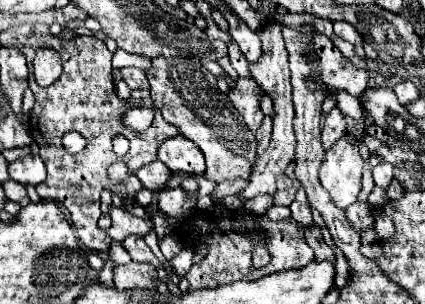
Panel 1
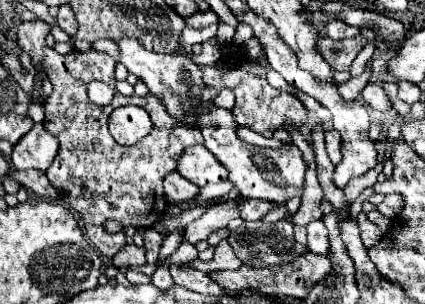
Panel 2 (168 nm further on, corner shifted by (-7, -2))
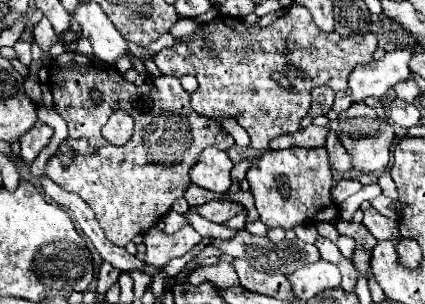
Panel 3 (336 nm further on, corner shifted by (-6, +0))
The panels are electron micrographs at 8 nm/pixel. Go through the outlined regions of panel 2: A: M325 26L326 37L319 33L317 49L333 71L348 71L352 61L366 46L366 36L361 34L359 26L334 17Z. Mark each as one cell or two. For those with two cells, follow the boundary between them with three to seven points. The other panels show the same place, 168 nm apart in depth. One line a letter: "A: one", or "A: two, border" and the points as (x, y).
A: two, border (360, 34), (358, 33), (344, 39), (326, 37)

